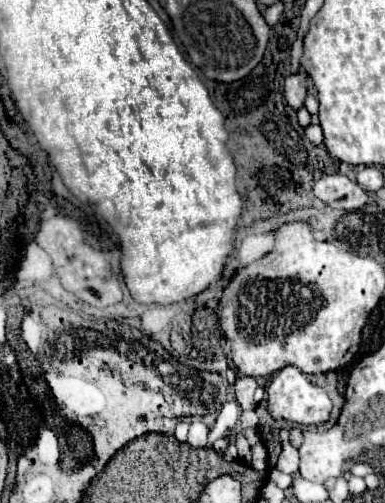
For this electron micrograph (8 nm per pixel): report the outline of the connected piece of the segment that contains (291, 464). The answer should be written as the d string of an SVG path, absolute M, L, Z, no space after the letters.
M282 430L282 452L278 456L276 468L280 472L288 472L288 474L296 474L298 472L298 450L292 448L290 440L288 440L288 430Z

